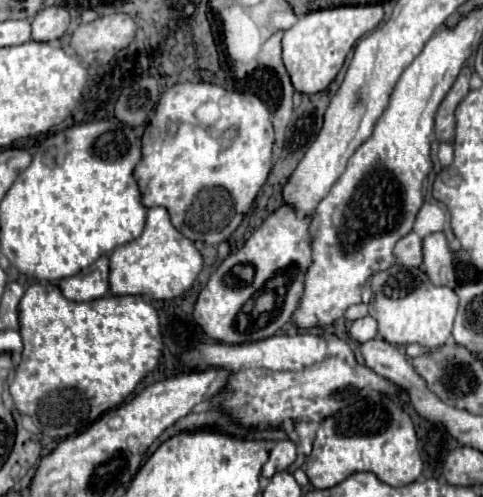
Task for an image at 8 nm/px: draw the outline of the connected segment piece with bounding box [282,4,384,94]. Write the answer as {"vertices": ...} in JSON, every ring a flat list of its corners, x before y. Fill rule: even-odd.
{"vertices":[[338,6,328,10,316,10,298,18,298,22,284,32,282,38,282,60,286,72,292,80,294,90,302,94,316,94,328,88,328,84,340,72,348,52,356,44,358,38,372,32,384,12,382,6]]}

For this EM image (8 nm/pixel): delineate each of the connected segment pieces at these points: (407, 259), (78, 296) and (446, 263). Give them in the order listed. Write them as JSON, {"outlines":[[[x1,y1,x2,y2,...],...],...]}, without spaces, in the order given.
{"outlines":[[[416,232,406,234,394,248,394,254,404,266,420,266,422,264,422,238]],[[100,256,94,266,64,278,58,282,58,288,68,300,90,302,108,294,108,256]],[[434,232,424,238,424,266,426,274,436,286,456,286,452,252,448,248,448,240,444,232]]]}

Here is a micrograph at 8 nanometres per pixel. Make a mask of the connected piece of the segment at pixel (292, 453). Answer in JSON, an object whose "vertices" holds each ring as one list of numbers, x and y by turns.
{"vertices":[[280,440,270,450,270,458,262,468,262,476,272,478,276,472,286,470,296,460,296,444,292,440]]}

